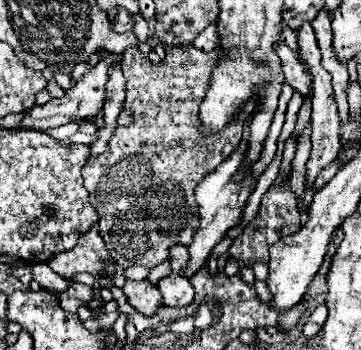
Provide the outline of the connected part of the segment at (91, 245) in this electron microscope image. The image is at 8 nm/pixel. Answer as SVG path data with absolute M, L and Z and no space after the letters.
M94 226L90 232L86 232L82 238L78 238L78 244L68 250L66 254L54 256L48 266L52 272L60 274L62 278L72 280L76 274L88 272L88 274L104 274L108 266L114 264L100 234Z

